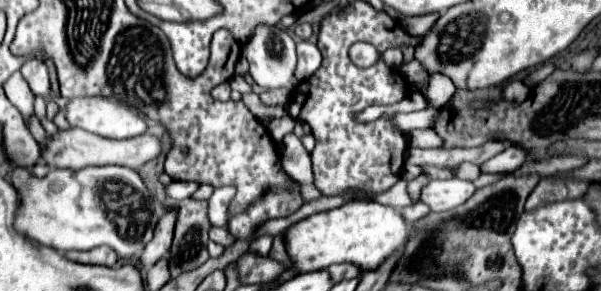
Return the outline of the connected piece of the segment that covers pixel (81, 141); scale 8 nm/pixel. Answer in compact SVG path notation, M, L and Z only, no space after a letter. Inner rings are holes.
M68 129L68 131L60 131L58 135L52 135L46 151L44 151L44 159L50 165L56 165L60 169L84 169L88 165L124 165L130 169L140 169L142 165L146 165L148 161L158 159L160 155L166 155L170 149L168 143L164 143L160 137L154 135L138 135L134 139L106 139L82 129Z

